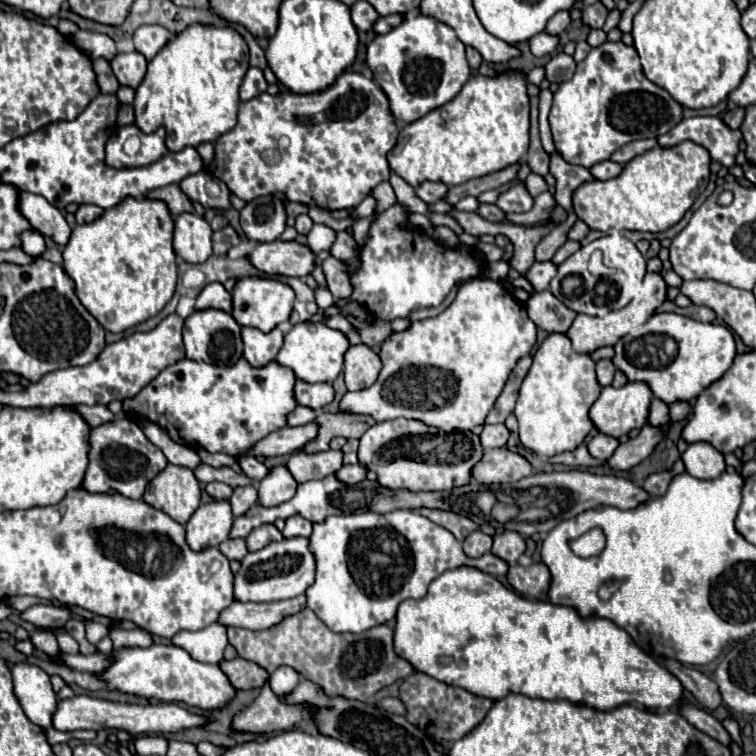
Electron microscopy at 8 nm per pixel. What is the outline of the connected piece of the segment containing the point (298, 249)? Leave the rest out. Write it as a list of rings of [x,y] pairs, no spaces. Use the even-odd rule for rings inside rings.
[[[274,240],[268,244],[258,244],[248,254],[250,264],[268,276],[306,276],[314,270],[314,254],[308,246],[298,242]]]

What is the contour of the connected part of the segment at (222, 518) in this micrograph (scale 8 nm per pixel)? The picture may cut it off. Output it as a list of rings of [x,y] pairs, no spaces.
[[[214,500],[214,502],[198,506],[190,522],[186,524],[188,546],[194,552],[210,548],[210,546],[218,546],[220,542],[228,538],[232,520],[234,516],[232,516],[230,504],[224,500]]]

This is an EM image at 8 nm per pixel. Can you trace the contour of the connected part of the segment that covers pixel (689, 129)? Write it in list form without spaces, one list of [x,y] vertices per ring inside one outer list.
[[[696,116],[684,118],[672,132],[658,138],[660,148],[672,148],[684,140],[692,140],[704,146],[712,160],[720,162],[726,168],[736,165],[738,142],[742,138],[740,130],[730,130],[720,118],[716,116]]]

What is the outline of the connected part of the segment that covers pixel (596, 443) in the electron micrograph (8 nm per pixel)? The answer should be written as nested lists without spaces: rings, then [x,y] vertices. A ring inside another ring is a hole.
[[[596,434],[590,442],[588,442],[588,452],[598,458],[598,460],[608,460],[614,450],[618,448],[618,440],[612,438],[612,436],[606,436],[606,434]]]

